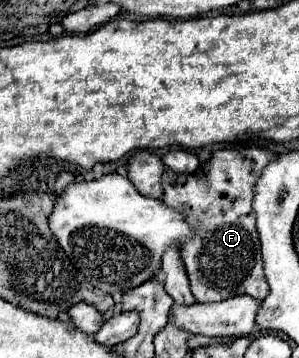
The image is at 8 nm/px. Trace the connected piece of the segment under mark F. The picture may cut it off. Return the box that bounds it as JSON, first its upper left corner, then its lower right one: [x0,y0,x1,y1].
[163,147,277,303]

